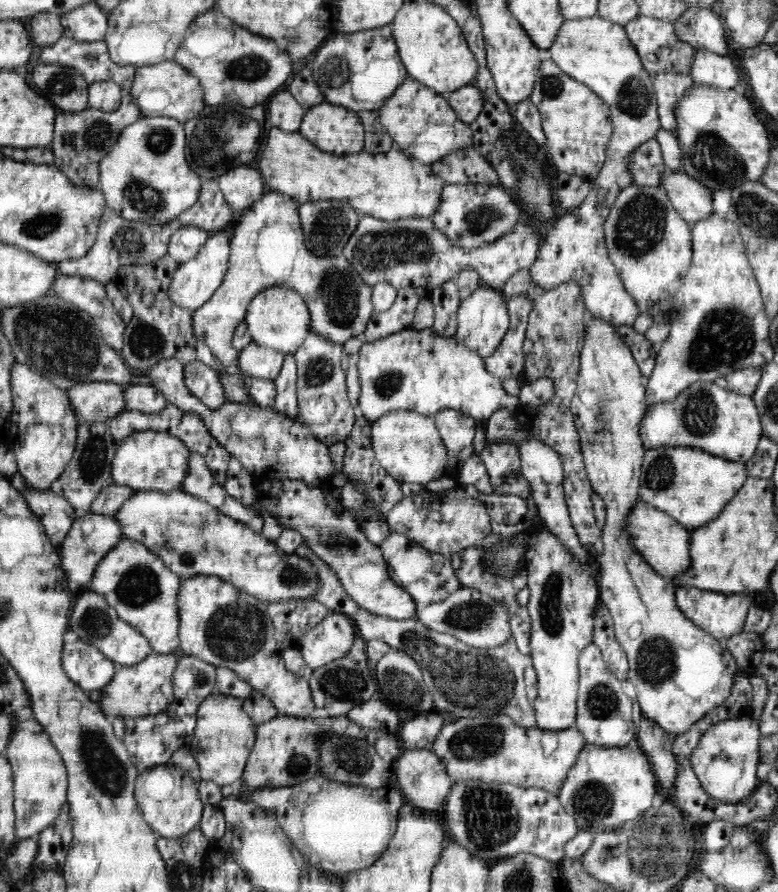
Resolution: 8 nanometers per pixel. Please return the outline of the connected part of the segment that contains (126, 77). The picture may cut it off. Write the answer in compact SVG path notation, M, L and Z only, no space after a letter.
M63 35L52 46L43 47L38 50L40 56L38 61L43 64L61 64L62 66L71 66L76 68L84 77L84 80L91 85L94 82L112 81L121 86L122 91L131 88L131 82L135 77L136 66L117 66L111 61L107 52L107 44L104 40L96 42L80 42L74 40L72 36Z

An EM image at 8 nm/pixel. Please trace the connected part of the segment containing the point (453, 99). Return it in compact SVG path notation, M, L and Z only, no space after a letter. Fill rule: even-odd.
M468 84L452 93L444 94L448 104L455 110L457 117L464 123L474 122L483 109L482 91Z

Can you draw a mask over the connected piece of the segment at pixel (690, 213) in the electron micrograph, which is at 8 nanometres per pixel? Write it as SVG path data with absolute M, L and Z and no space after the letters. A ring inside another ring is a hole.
M667 170L661 174L659 185L674 210L690 225L714 213L711 191L686 173Z

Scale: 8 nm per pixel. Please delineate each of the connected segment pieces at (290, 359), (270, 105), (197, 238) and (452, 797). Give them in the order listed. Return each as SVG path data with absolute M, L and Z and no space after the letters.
M294 355L285 356L282 370L274 381L277 388L277 395L273 404L274 410L290 415L294 420L299 420L297 418L297 363Z
M276 92L266 102L268 110L268 124L283 131L298 131L305 114L303 107L289 92Z
M183 226L170 238L168 254L179 264L194 258L208 240L210 232L193 226Z
M498 782L453 783L441 815L449 838L490 865L516 854L528 853L549 861L560 861L564 846L580 832L574 818L566 813L552 792Z

